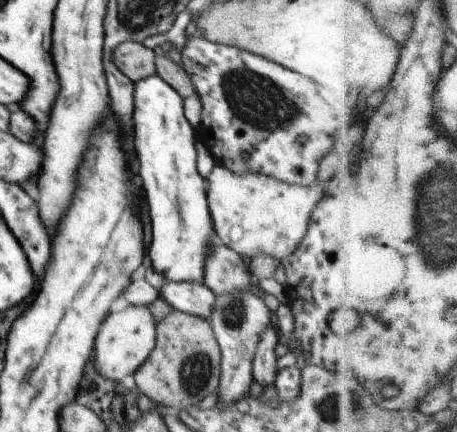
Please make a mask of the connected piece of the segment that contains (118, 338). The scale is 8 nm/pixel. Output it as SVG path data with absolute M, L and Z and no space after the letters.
M125 306L119 312L111 312L103 326L99 328L97 340L95 340L95 368L109 380L113 382L123 382L124 378L134 375L135 371L147 360L149 354L156 345L156 325L155 318L151 314L148 306Z

